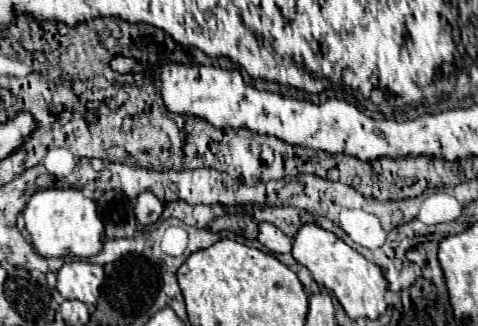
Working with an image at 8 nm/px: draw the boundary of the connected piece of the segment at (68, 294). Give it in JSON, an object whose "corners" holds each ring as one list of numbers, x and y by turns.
{"corners":[[72,261,64,263,56,277,56,289,64,299,76,299,86,305,94,305,104,281,104,269,88,261]]}

